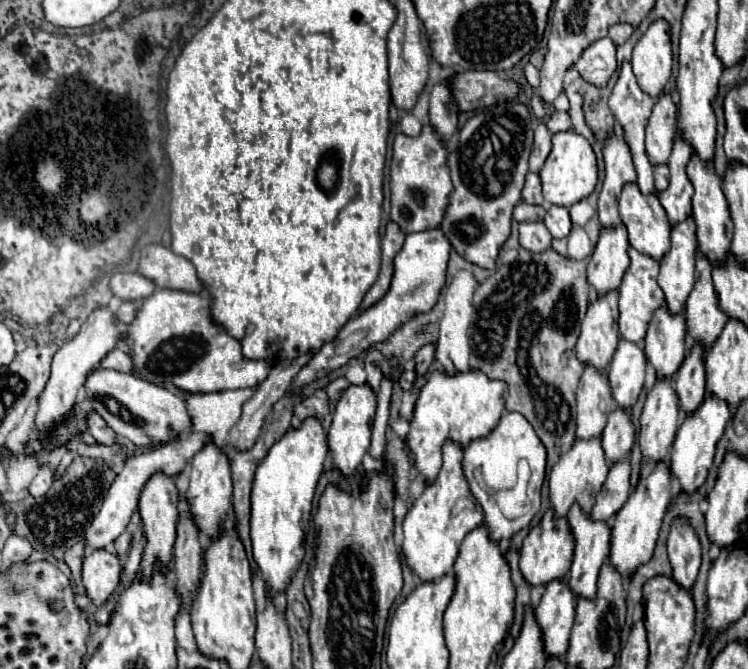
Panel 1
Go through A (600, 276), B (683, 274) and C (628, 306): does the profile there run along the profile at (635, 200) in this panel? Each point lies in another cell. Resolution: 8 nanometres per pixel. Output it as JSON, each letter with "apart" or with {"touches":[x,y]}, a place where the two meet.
{"A":{"touches":[627,233]},"B":{"touches":[670,246]},"C":{"touches":[644,254]}}

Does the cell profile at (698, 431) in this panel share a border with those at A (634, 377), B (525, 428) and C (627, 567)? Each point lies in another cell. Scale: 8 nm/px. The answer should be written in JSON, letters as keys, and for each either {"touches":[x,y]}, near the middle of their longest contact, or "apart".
{"A":"apart","B":"apart","C":{"touches":[669,471]}}

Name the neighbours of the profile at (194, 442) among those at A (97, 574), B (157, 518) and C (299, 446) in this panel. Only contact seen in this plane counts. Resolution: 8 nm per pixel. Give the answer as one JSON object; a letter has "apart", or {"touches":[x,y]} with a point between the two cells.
{"A":{"touches":[94,549]},"B":{"touches":[147,480]},"C":"apart"}

